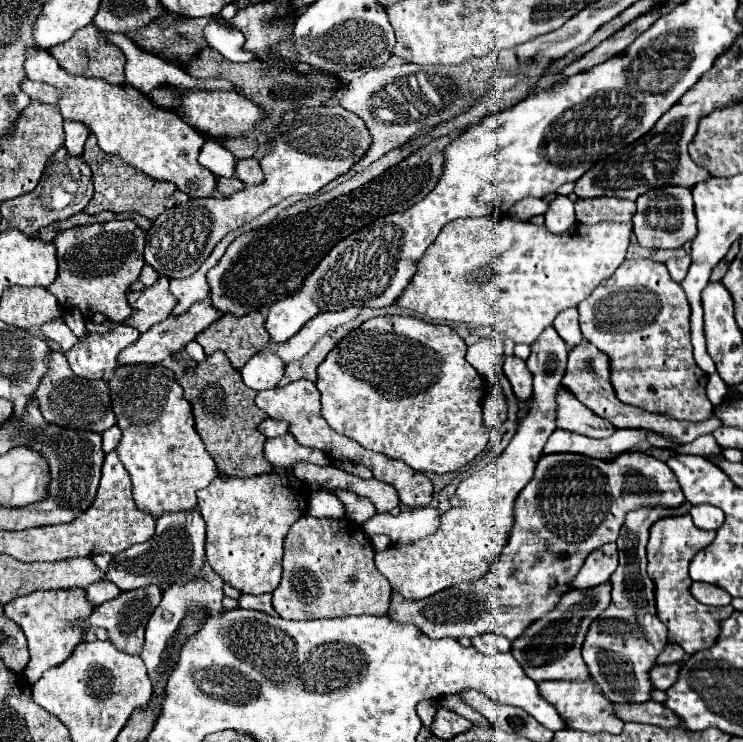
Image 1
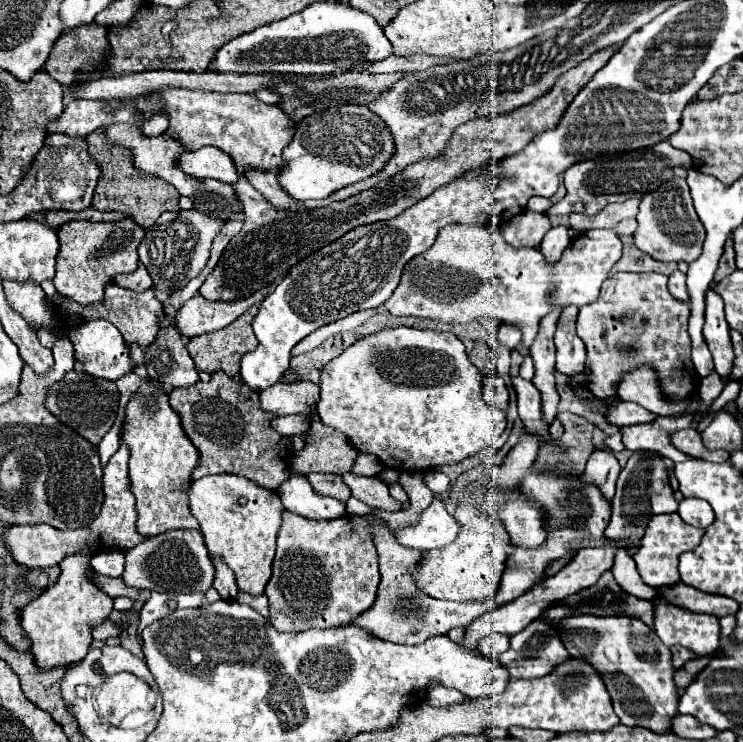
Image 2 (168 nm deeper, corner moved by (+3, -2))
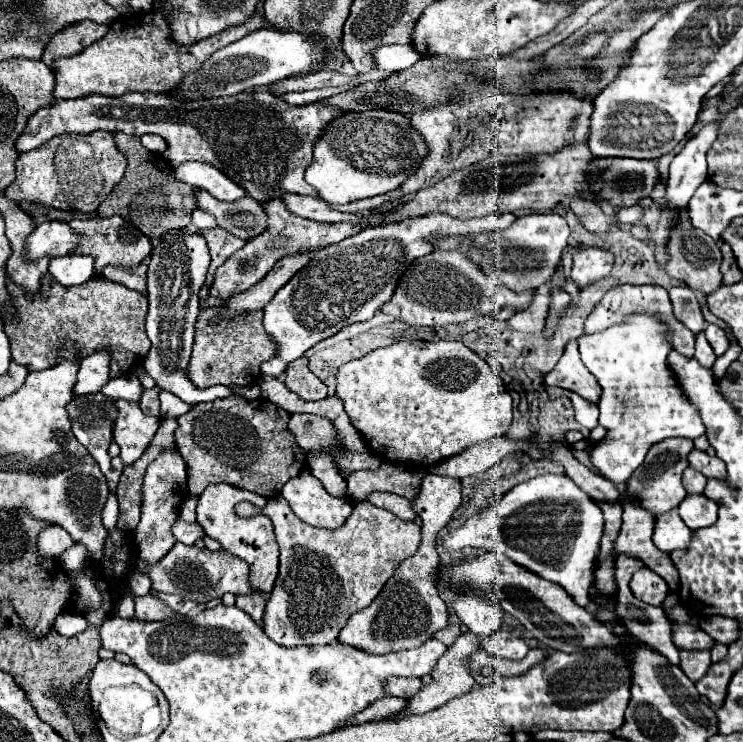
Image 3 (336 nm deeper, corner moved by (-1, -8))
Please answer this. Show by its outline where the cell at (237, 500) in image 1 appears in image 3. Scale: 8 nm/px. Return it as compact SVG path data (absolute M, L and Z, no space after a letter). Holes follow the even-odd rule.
M211 484L203 490L197 502L197 522L203 526L205 534L215 538L223 550L231 552L233 556L245 560L249 564L249 584L255 592L269 594L273 588L273 582L277 578L279 570L279 546L275 542L275 532L273 532L273 522L265 514L257 514L253 518L239 518L233 510L233 506L241 500L247 500L259 508L267 504L267 498L257 496L249 490L235 488L231 484Z

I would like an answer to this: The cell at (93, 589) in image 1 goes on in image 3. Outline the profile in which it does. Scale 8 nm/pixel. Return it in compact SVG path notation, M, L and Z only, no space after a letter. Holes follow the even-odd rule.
M123 596L123 598L117 602L117 606L115 606L115 614L117 614L119 618L133 618L133 616L135 616L135 610L133 610L133 598Z

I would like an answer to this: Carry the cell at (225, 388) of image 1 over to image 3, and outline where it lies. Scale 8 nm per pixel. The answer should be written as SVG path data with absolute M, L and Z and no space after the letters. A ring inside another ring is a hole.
M227 396L201 402L179 416L177 422L175 446L187 460L187 486L195 496L209 484L227 482L273 498L281 494L283 484L295 478L305 466L305 450L299 448L295 436L287 430L289 412L265 398L249 402L239 396Z

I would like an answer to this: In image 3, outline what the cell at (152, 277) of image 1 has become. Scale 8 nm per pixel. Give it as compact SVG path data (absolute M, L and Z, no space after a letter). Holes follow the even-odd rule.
M137 264L133 268L115 268L115 266L107 266L103 270L103 276L111 282L123 284L131 290L137 290L141 294L147 294L147 266L145 264Z

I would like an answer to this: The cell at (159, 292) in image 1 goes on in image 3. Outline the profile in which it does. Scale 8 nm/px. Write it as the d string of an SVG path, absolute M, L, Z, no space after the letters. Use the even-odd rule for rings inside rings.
M45 274L37 296L33 296L33 302L27 300L21 294L21 288L17 288L11 280L7 280L7 288L11 292L13 304L17 306L17 316L15 318L3 316L5 332L11 340L13 360L17 364L23 364L27 370L45 370L45 368L55 366L63 358L81 360L99 348L107 348L111 350L111 356L113 356L111 358L111 376L115 378L115 376L121 376L123 370L125 374L133 372L131 366L139 366L139 358L143 362L143 358L149 352L151 342L145 334L145 318L147 318L149 302L145 294L139 294L135 290L129 290L105 278L97 278L97 280L91 278L87 284L81 284L81 286L61 286L61 284L53 284L49 274Z

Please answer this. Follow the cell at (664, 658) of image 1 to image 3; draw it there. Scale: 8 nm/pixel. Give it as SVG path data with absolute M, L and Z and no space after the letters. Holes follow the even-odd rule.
M681 650L681 670L687 674L689 680L697 682L705 676L707 668L711 664L711 656L707 650L697 652L697 650Z

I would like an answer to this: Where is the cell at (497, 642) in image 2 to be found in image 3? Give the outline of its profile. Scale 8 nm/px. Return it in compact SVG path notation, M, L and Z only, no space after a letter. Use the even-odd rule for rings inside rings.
M501 630L493 632L493 634L485 640L483 648L485 648L489 654L497 656L497 658L509 658L509 660L521 660L521 658L527 654L527 650L529 650L529 646L527 646L527 642L525 642L523 638L519 638L519 636L517 636L517 638L515 638L515 636L509 636L509 634L501 632Z

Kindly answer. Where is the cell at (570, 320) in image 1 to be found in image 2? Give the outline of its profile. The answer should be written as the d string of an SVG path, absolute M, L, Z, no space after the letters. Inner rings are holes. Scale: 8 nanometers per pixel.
M567 306L561 312L557 332L555 332L555 348L557 348L557 372L565 376L577 376L587 370L585 362L585 344L575 332L575 320L577 320L577 306Z

